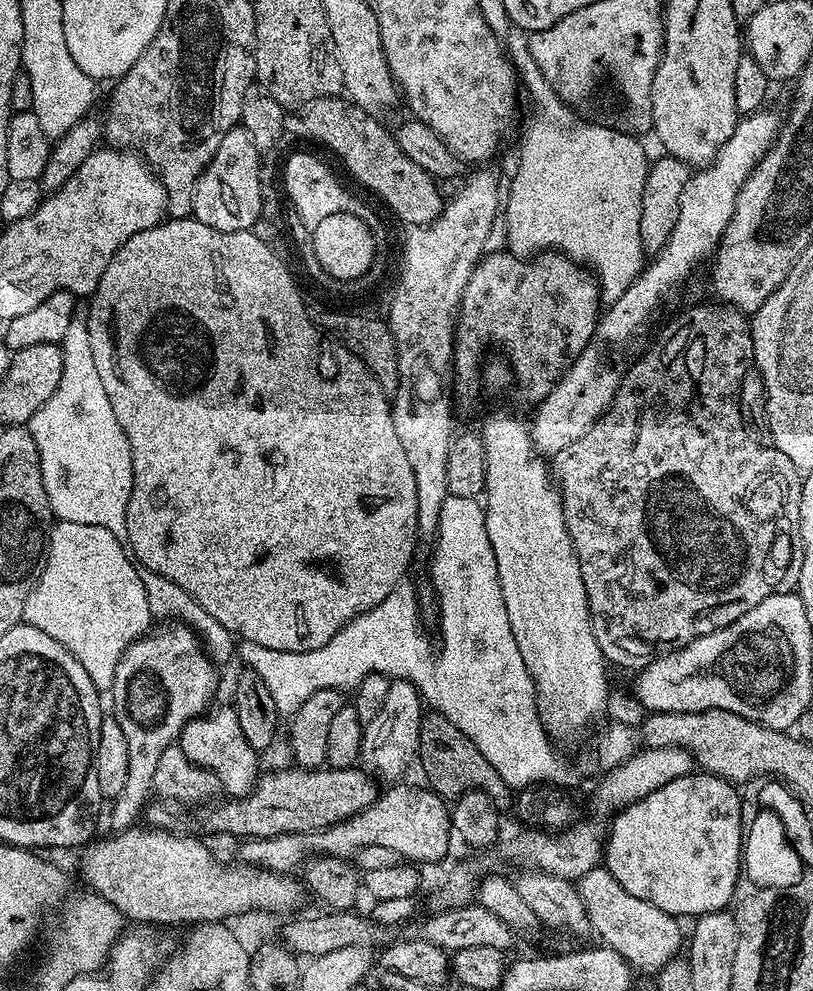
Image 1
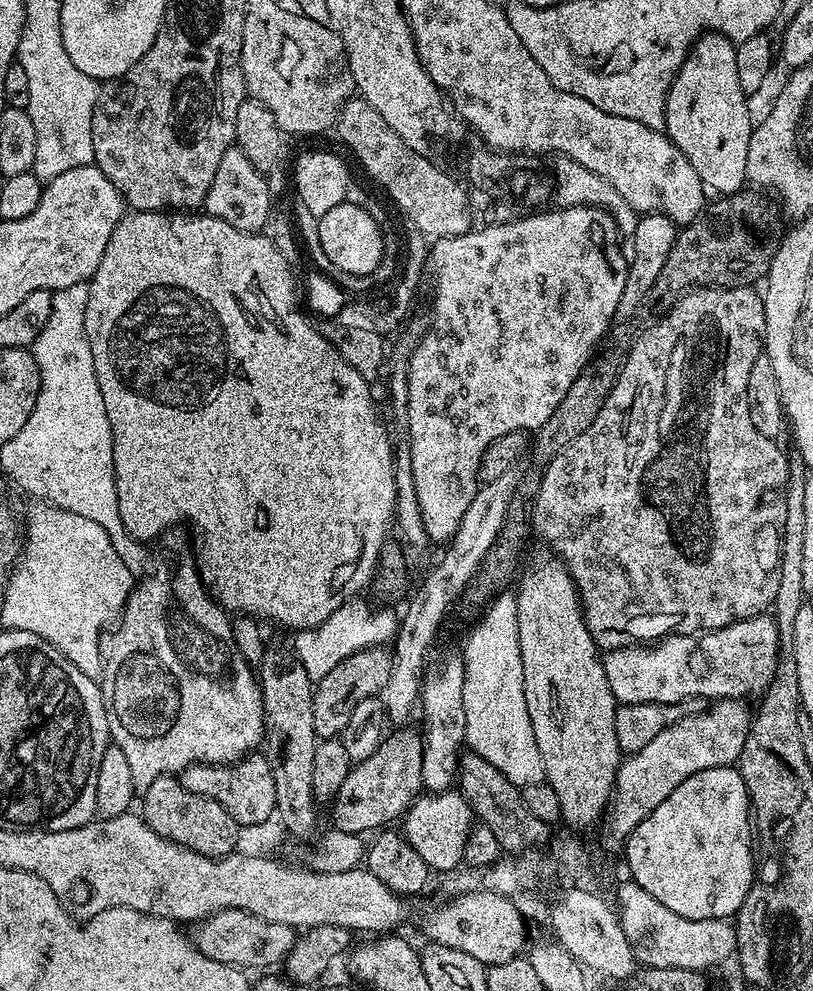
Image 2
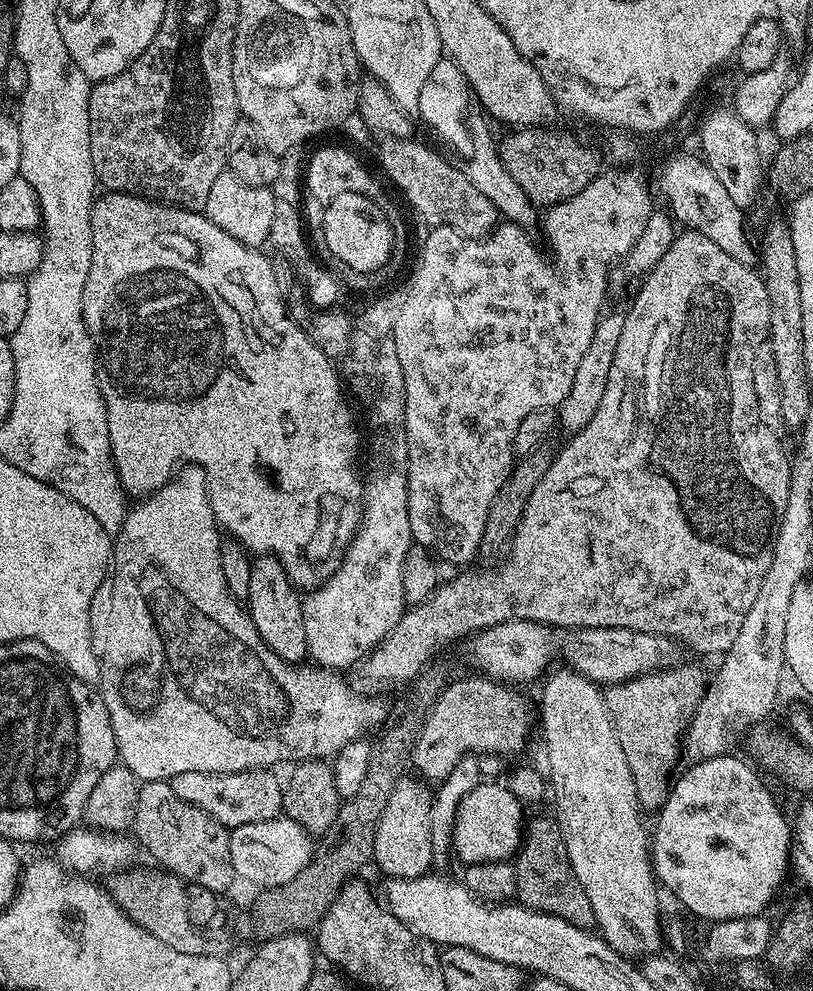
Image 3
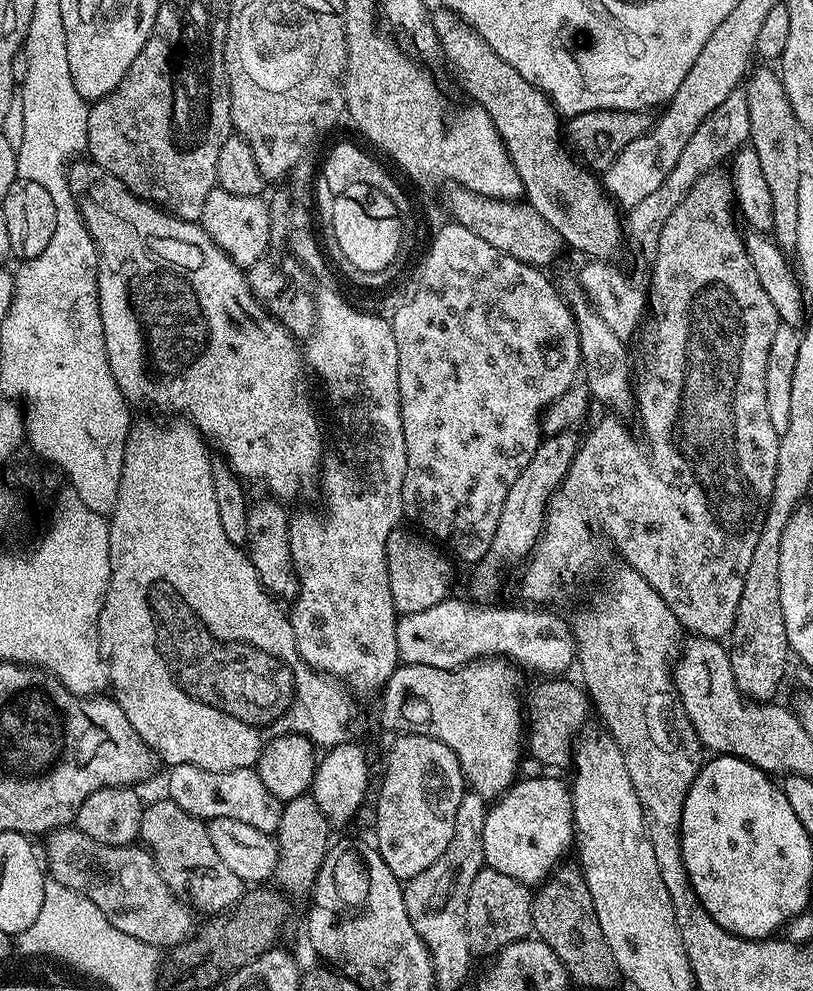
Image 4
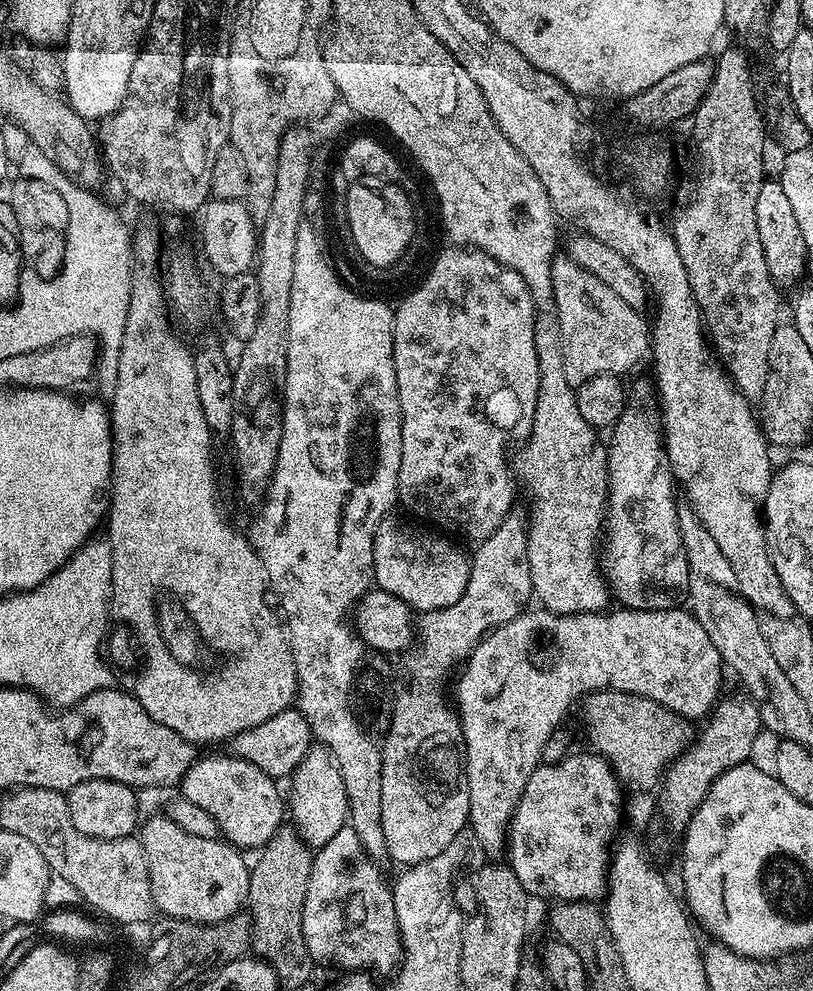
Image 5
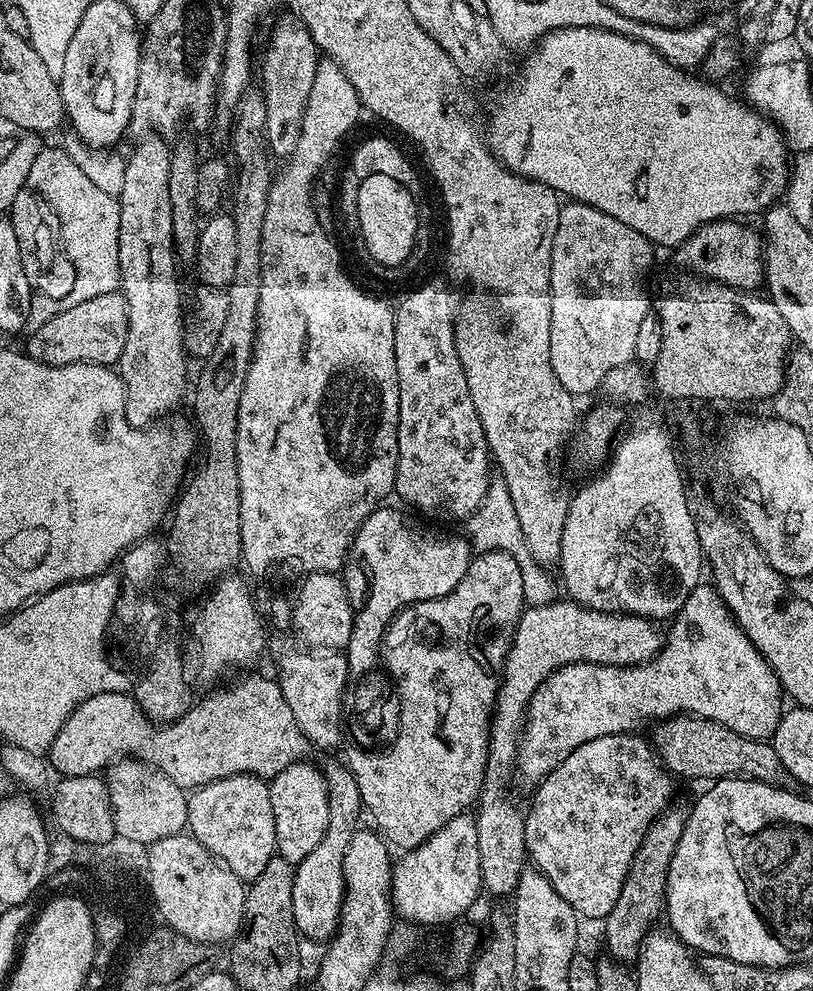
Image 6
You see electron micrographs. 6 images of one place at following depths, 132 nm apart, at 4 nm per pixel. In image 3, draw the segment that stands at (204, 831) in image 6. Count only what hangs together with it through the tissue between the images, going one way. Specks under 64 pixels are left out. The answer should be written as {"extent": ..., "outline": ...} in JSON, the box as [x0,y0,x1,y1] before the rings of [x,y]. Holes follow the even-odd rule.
{"extent":[171,770,284,830],"outline":[[[272,770],[250,772],[191,772],[178,774],[171,780],[174,794],[190,806],[198,806],[210,818],[214,818],[231,830],[246,826],[246,822],[266,822],[281,815],[284,806],[284,784]]]}

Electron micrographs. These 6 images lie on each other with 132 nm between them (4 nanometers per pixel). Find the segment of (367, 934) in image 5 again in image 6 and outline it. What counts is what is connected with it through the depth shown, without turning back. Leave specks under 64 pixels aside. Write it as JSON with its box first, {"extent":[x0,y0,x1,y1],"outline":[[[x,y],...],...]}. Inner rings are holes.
{"extent":[292,763,362,941],"outline":[[[343,763],[323,765],[322,775],[324,784],[328,787],[329,818],[326,826],[326,834],[310,854],[293,871],[294,894],[292,895],[292,917],[296,923],[295,931],[301,937],[308,940],[331,941],[336,934],[336,925],[340,923],[340,903],[344,901],[344,875],[342,874],[342,862],[346,858],[346,846],[350,846],[350,838],[358,831],[356,824],[362,817],[362,805],[358,794],[358,782],[354,782],[351,772]]]}

